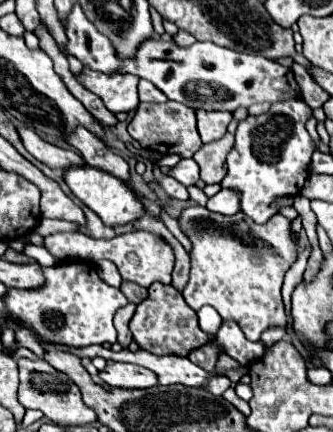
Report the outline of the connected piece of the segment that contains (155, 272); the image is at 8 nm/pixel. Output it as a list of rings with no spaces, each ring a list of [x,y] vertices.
[[[79,231],[75,233],[53,233],[45,237],[45,249],[49,253],[53,253],[57,259],[65,261],[65,259],[85,259],[85,261],[99,261],[99,259],[111,259],[121,277],[125,281],[133,281],[141,287],[149,287],[155,281],[161,283],[171,283],[171,273],[173,273],[173,249],[171,245],[149,231],[133,231],[133,233],[123,233],[123,235],[115,235],[113,239],[91,239]]]

